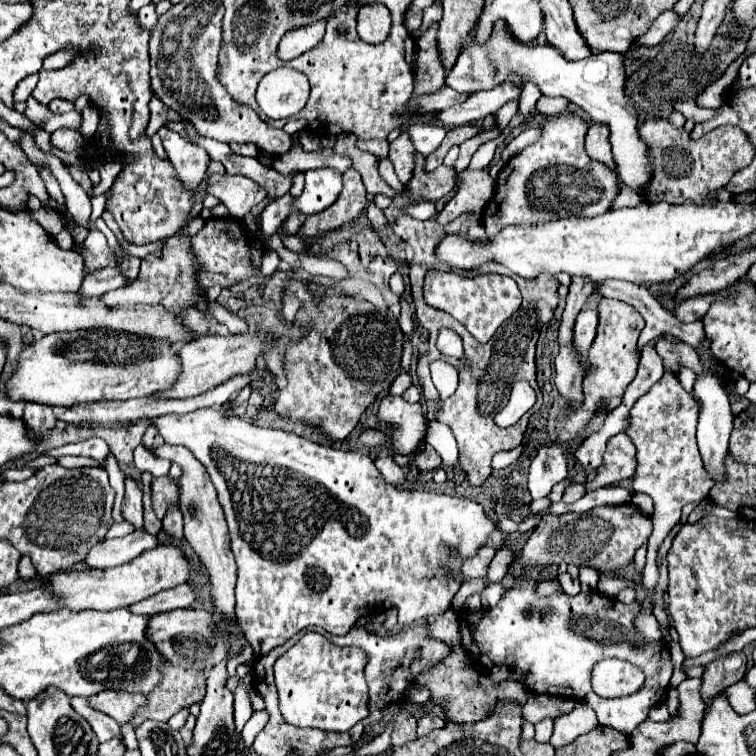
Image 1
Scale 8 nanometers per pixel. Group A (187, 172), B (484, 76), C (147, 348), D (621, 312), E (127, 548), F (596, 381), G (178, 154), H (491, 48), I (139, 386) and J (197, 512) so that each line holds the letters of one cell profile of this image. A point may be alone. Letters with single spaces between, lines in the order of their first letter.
A G
B H
C I
D F
E
J

